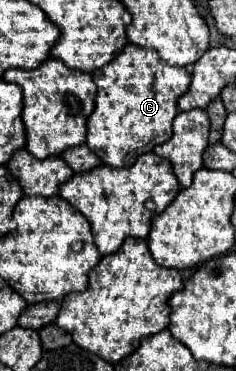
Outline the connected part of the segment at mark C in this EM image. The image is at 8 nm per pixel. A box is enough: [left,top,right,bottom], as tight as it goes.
[85,44,191,168]

